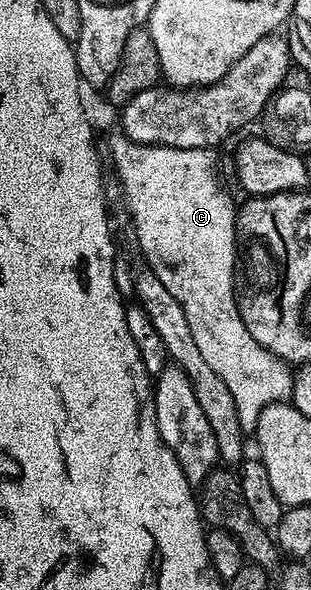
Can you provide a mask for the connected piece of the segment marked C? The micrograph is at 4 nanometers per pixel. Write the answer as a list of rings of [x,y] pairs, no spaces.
[[[115,130],[109,136],[109,148],[113,151],[113,164],[117,167],[117,176],[121,179],[121,188],[125,191],[125,200],[129,203],[129,216],[133,219],[133,228],[137,231],[137,244],[141,247],[141,252],[145,255],[144,263],[159,278],[159,282],[163,282],[163,286],[167,286],[167,290],[171,290],[171,295],[175,297],[175,302],[179,302],[183,306],[183,314],[187,314],[187,326],[191,326],[191,334],[195,338],[195,342],[199,345],[199,351],[203,353],[203,359],[211,365],[211,370],[215,370],[215,374],[219,374],[219,378],[223,378],[224,385],[227,390],[231,390],[231,398],[235,400],[235,410],[239,416],[242,433],[249,434],[254,431],[259,422],[260,415],[263,410],[267,410],[272,404],[286,403],[293,395],[293,378],[294,373],[291,371],[290,365],[273,356],[263,346],[259,346],[259,342],[255,342],[255,338],[251,338],[251,334],[247,330],[247,326],[241,317],[241,309],[239,307],[239,299],[233,293],[233,271],[238,271],[239,256],[237,260],[237,234],[239,235],[238,213],[233,210],[233,204],[225,197],[221,190],[220,184],[217,182],[217,176],[213,173],[213,156],[214,153],[210,149],[175,149],[168,148],[167,145],[143,145],[131,141],[124,135],[121,130]]]

